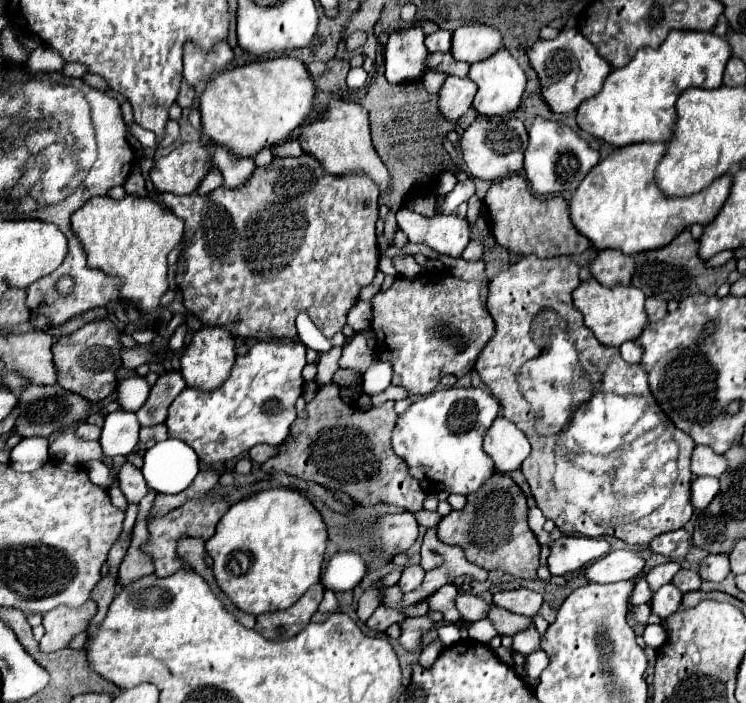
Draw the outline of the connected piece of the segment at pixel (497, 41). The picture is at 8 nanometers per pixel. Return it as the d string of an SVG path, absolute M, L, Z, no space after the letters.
M484 24L460 26L452 32L450 54L460 62L480 62L502 48L502 34Z

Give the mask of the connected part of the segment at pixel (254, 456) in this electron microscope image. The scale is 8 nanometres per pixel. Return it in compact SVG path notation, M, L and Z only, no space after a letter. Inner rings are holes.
M254 446L254 448L248 452L250 460L254 460L254 462L258 464L262 464L264 460L268 460L268 458L274 457L276 454L278 454L278 449L273 446Z

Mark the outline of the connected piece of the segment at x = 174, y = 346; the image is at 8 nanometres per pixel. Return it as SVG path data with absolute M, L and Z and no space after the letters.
M180 326L180 328L174 332L174 336L170 338L170 350L172 350L172 352L182 350L182 346L184 346L184 338L186 338L186 332L188 332L188 326Z

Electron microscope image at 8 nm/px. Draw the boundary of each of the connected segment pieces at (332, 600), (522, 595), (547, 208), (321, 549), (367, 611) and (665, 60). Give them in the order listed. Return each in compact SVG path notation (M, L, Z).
M326 592L326 594L324 594L323 599L320 603L320 612L321 613L340 612L340 606L338 606L336 596L334 596L332 592Z
M528 588L506 590L506 592L494 594L494 604L500 606L500 608L510 610L514 614L534 616L542 606L542 596L534 590L528 590Z
M512 174L494 182L484 198L484 206L488 208L490 226L496 242L514 254L536 254L538 258L552 258L552 256L572 256L582 254L590 248L586 236L582 236L568 214L568 202L562 196L554 198L536 198L530 194L528 182L520 174Z
M270 488L252 494L230 506L230 510L220 520L216 534L206 540L206 552L214 560L212 572L218 582L218 588L230 598L230 602L248 614L264 614L274 610L286 610L292 606L312 584L320 580L322 566L326 560L326 524L322 514L314 504L294 488Z
M368 588L368 590L362 594L362 598L358 600L358 610L356 610L356 612L358 612L358 618L360 618L362 622L366 622L378 606L380 606L378 592L374 592L374 588Z
M672 30L660 48L638 50L630 64L626 64L624 68L612 70L608 74L600 94L596 94L594 98L580 104L580 108L576 110L576 122L584 132L588 132L616 148L632 144L632 142L668 142L674 134L676 120L678 120L676 118L678 96L688 88L708 88L708 90L720 88L724 66L726 66L728 58L730 58L730 48L724 38L720 38L712 32Z

